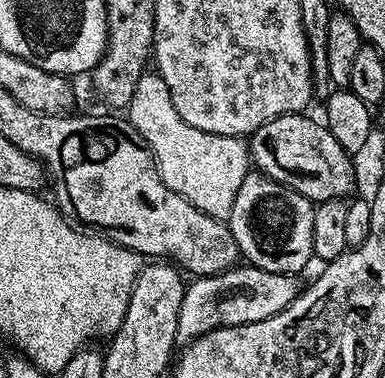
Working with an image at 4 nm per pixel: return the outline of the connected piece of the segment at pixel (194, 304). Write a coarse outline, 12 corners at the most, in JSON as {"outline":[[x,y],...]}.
{"outline":[[237,263],[189,280],[177,342],[258,323],[302,292],[291,273]]}

